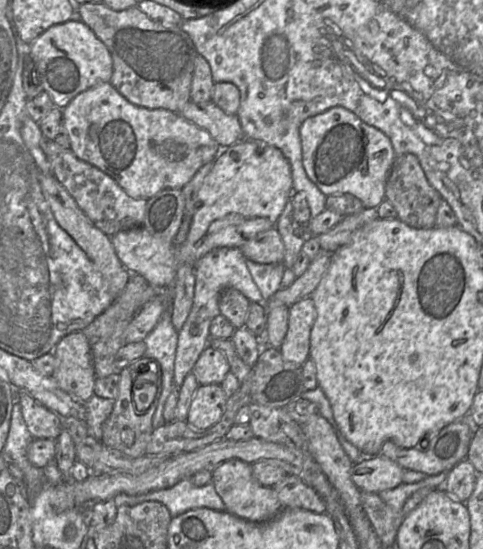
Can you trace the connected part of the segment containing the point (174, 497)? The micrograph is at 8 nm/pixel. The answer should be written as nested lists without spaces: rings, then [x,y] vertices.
[[[190,478],[183,479],[171,488],[151,491],[141,495],[119,494],[113,499],[116,507],[134,506],[146,501],[157,501],[163,504],[172,518],[198,508],[209,508],[225,511],[225,504],[217,494],[212,482],[198,487]]]

